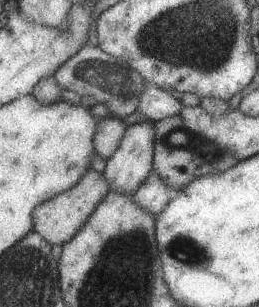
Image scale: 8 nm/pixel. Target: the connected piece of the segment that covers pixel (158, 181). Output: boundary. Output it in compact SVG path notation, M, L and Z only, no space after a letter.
M154 171L150 178L139 188L135 198L158 218L174 200L174 195L175 192L170 184L160 176L159 172Z

